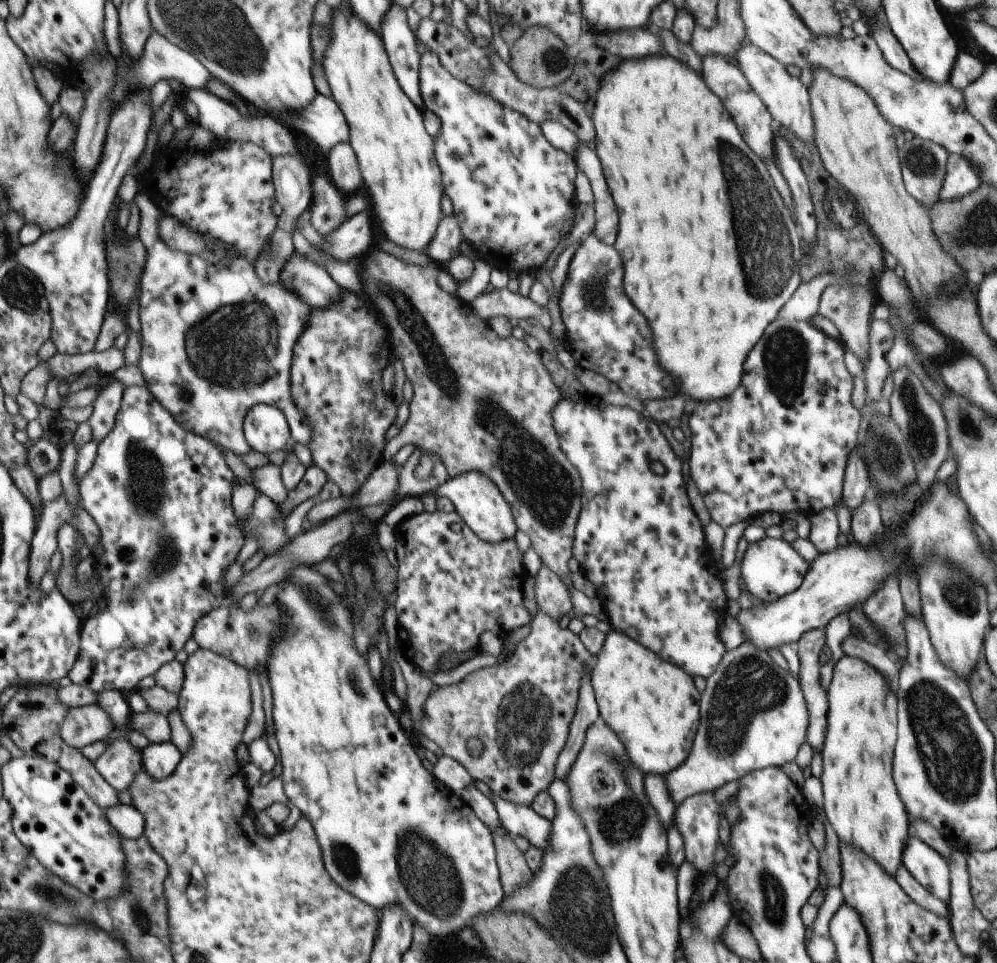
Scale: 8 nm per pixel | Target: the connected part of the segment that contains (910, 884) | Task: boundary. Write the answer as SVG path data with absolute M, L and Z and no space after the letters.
M902 864L897 868L895 879L898 884L904 889L904 892L920 906L934 911L937 915L946 916L948 918L949 908L947 903L936 898L931 892L928 892Z

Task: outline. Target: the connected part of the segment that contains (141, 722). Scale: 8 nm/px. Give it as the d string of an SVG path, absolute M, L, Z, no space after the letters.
M152 709L141 713L132 712L130 728L131 730L139 730L148 738L150 743L171 741L171 728L168 717Z

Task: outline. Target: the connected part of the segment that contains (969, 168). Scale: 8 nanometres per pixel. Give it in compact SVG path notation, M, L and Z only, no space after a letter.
M950 154L947 173L939 194L939 200L954 200L974 192L981 185L977 166L962 155Z

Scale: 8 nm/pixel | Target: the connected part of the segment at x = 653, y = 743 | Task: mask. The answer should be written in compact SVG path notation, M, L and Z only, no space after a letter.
M613 629L605 634L602 648L594 658L591 683L599 715L620 736L620 740L624 740L632 762L642 768L644 774L666 775L688 758L700 720L700 692L696 690L690 674L686 674L672 662L658 658L655 652L640 646L631 636Z

